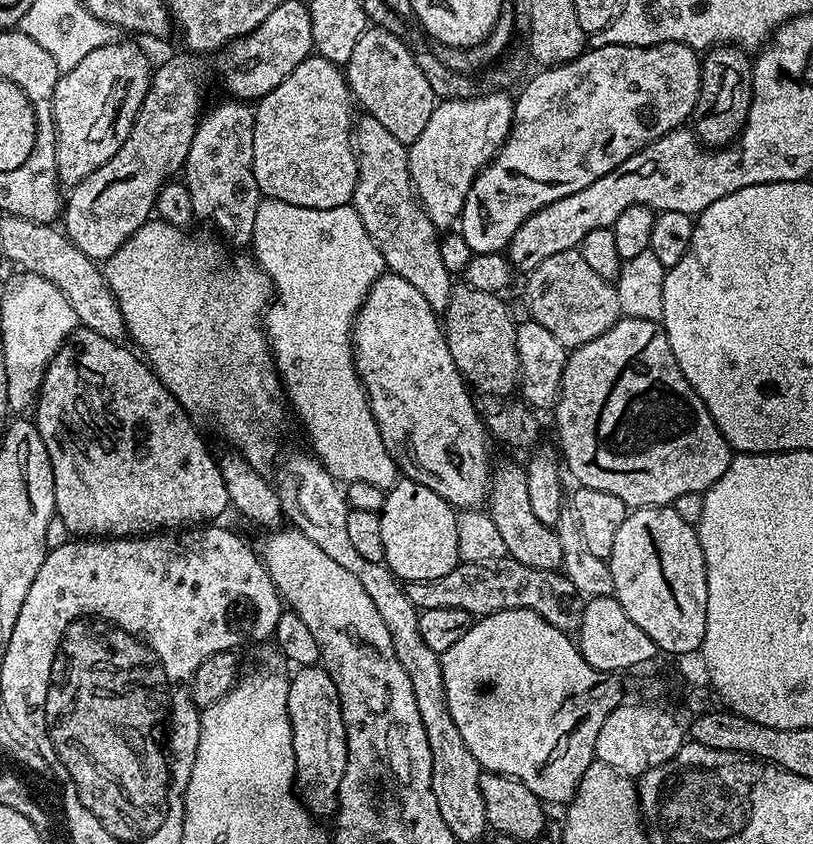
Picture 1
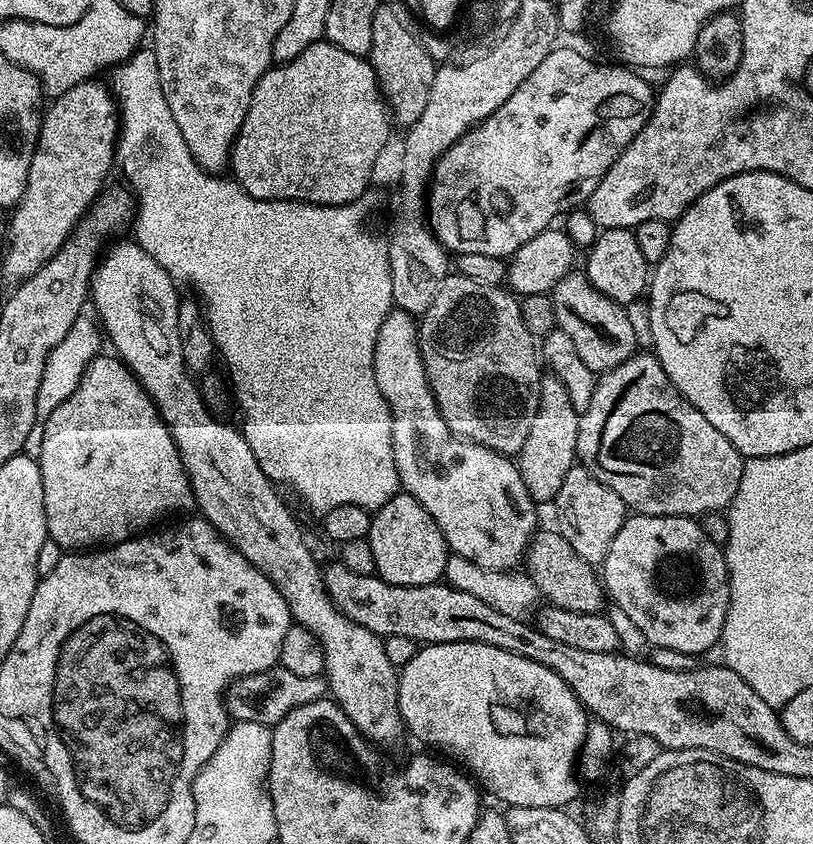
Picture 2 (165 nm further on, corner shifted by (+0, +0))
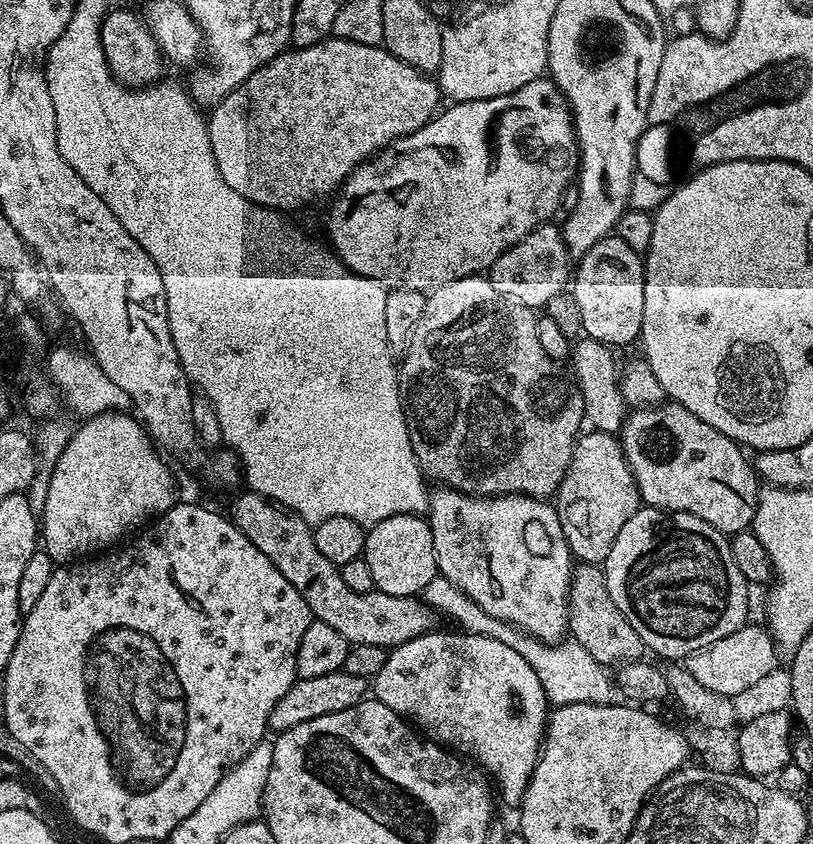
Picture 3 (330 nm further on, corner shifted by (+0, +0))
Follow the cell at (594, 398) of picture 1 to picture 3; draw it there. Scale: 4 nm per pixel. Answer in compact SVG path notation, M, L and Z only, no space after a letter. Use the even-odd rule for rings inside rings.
M663 402L656 407L637 407L625 415L618 439L626 462L634 474L640 499L647 507L659 508L665 512L689 512L694 514L694 518L710 522L714 530L725 534L751 529L762 491L753 461L744 457L746 452L741 445L726 438L726 434L714 430L714 426L706 426L698 414L690 414L690 410L675 402Z

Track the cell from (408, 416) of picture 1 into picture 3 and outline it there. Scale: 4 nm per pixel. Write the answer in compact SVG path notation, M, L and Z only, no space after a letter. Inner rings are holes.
M440 486L428 497L426 519L434 538L436 571L450 580L486 614L504 620L536 640L555 644L568 632L568 587L574 557L562 534L562 522L547 499L534 496L470 496Z

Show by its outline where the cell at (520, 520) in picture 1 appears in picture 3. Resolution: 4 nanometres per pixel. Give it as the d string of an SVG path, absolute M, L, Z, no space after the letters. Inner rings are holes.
M577 563L572 570L572 581L568 587L568 632L571 639L587 650L598 663L605 666L629 664L645 655L646 649L638 630L626 622L626 614L614 606L610 590L606 586L604 570L598 564Z

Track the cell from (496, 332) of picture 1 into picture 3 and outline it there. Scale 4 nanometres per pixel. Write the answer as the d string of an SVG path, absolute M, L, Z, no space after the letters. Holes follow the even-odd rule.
M473 274L466 278L458 278L454 282L446 282L442 286L431 289L431 291L427 293L424 302L424 309L422 310L422 318L418 318L418 326L414 326L414 334L410 338L410 346L408 347L407 352L403 353L402 359L399 361L398 375L400 378L400 400L404 403L404 421L408 427L412 449L416 455L416 461L418 462L421 472L424 473L425 477L427 477L429 481L440 480L436 482L443 482L447 485L447 487L455 488L457 492L466 492L470 496L534 496L537 498L548 498L559 490L562 478L566 474L566 470L572 461L572 451L574 450L576 441L582 432L580 423L583 425L586 417L584 415L582 394L578 390L573 390L570 387L569 377L567 375L564 377L563 374L560 373L561 365L557 363L557 361L552 360L550 358L550 354L546 354L546 350L542 350L542 346L538 342L538 326L536 325L537 319L537 313L533 311L533 309L522 306L510 298L506 298L506 294L498 294L498 290L494 290L494 286L489 282L487 275L484 274Z

